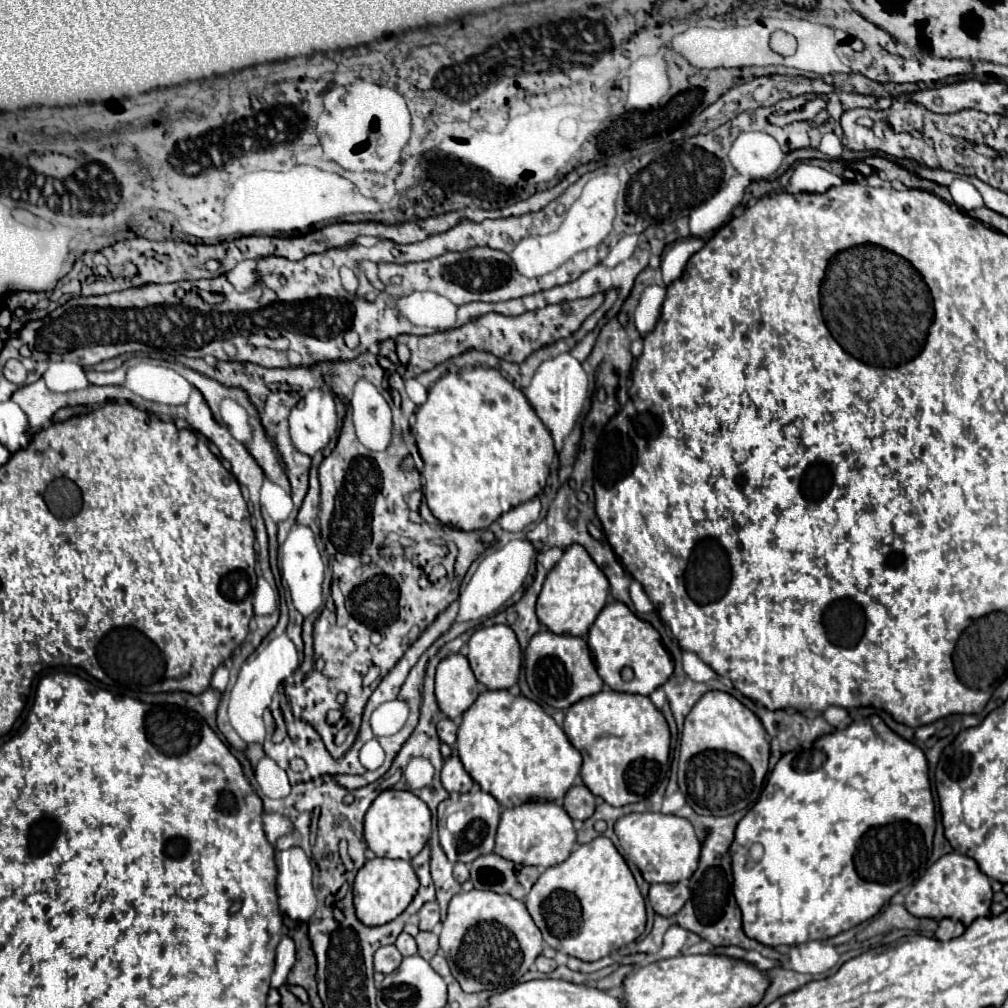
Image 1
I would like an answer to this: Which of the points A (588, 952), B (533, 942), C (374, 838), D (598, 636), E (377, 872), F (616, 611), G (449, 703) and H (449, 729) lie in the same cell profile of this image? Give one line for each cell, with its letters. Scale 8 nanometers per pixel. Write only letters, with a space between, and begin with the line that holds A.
A
B
C
D F
E
G
H

